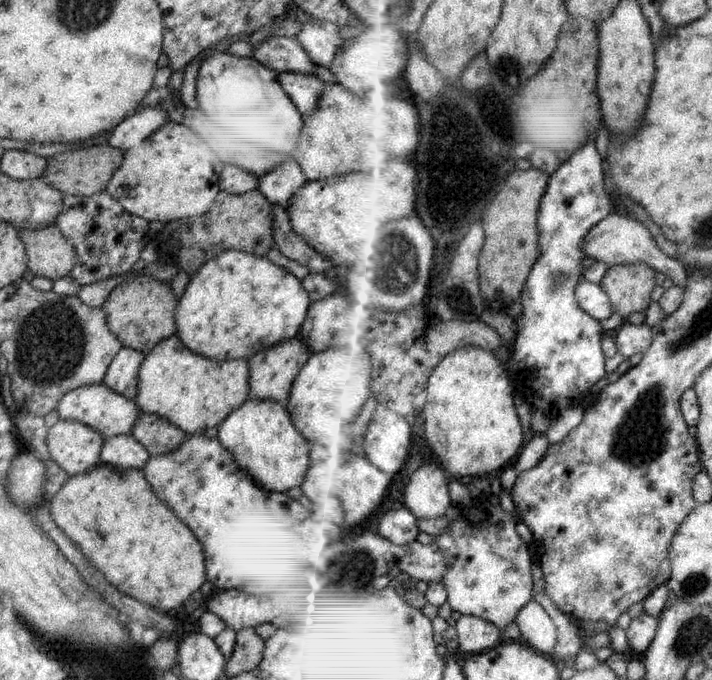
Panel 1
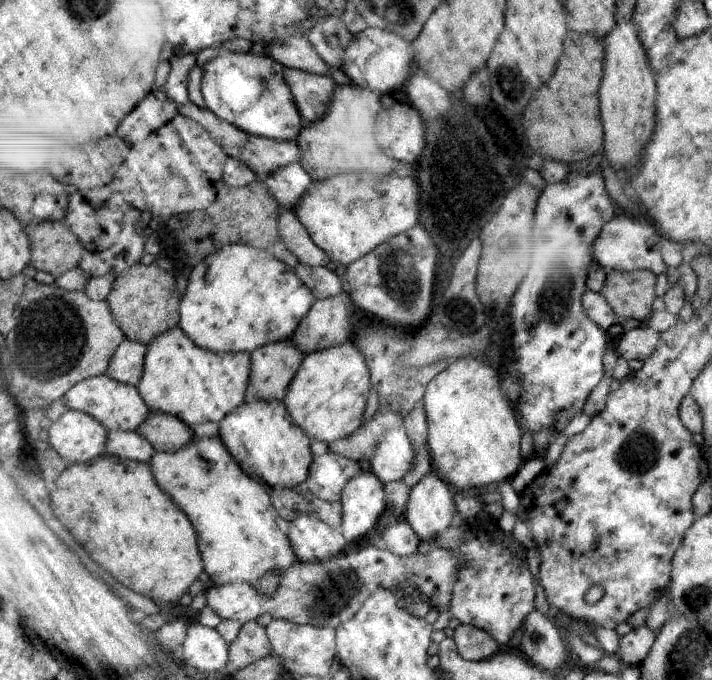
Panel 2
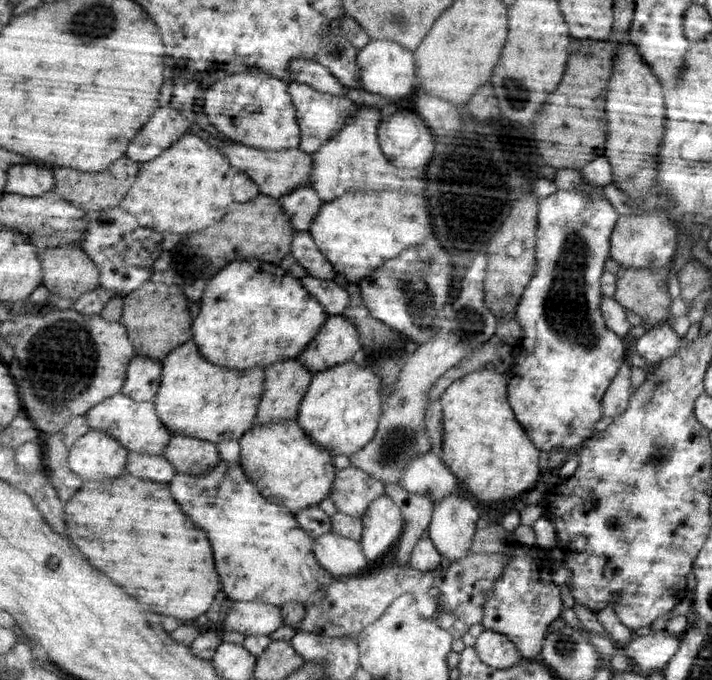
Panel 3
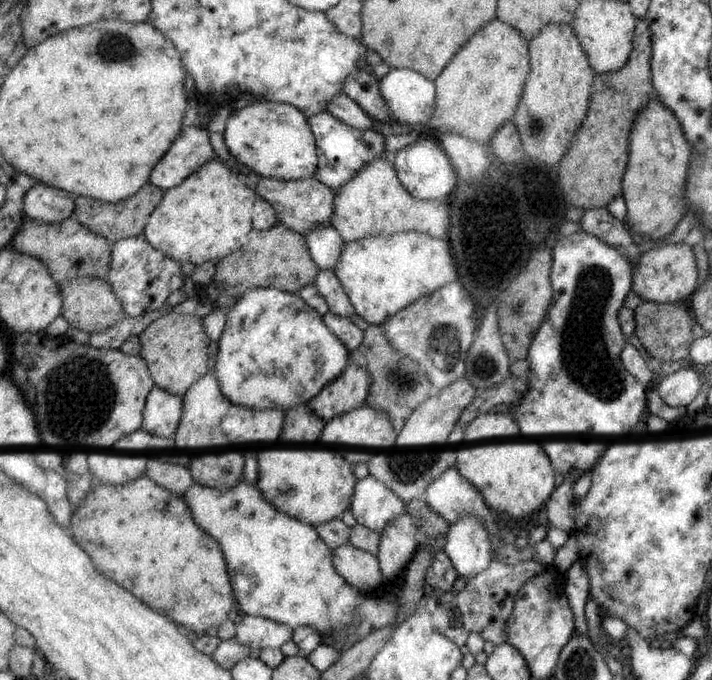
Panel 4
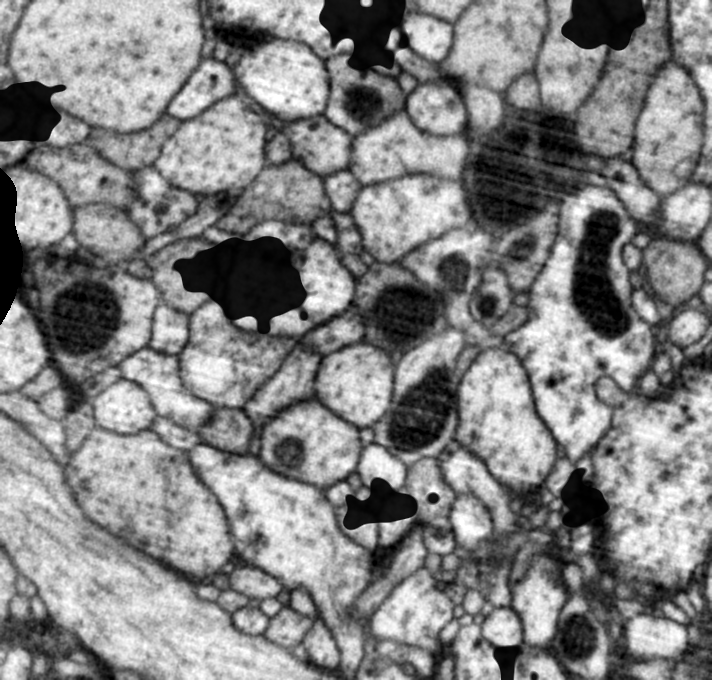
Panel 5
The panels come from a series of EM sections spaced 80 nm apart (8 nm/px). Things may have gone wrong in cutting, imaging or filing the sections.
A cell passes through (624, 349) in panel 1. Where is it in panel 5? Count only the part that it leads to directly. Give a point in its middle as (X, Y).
(687, 327)

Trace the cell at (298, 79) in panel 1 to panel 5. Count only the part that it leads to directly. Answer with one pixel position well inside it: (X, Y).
(361, 98)

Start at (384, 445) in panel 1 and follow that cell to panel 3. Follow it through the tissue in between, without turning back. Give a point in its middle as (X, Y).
(429, 474)

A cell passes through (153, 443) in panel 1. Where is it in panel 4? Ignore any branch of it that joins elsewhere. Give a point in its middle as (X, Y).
(218, 467)

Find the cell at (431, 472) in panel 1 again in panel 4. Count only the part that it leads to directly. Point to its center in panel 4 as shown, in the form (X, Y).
(469, 544)

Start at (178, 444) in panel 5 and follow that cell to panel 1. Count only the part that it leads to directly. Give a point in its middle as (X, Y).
(127, 452)

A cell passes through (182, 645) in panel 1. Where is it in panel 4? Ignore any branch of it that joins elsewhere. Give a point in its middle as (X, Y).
(252, 674)

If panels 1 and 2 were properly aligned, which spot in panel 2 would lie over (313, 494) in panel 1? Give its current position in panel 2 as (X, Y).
(310, 486)

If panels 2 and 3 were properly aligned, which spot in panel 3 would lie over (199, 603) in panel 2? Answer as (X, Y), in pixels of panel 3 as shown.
(222, 621)

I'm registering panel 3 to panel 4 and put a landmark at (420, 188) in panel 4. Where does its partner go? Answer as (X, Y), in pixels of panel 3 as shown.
(401, 155)

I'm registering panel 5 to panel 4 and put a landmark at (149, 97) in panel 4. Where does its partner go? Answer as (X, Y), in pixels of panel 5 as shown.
(164, 31)

